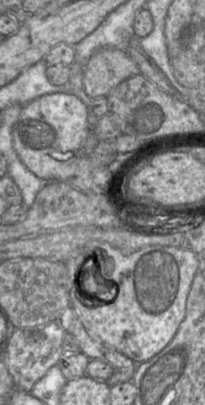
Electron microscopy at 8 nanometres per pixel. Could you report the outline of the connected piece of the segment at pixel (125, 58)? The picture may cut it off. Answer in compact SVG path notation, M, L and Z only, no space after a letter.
M103 48L84 66L83 87L91 98L107 97L121 82L138 74L138 66L126 51Z

